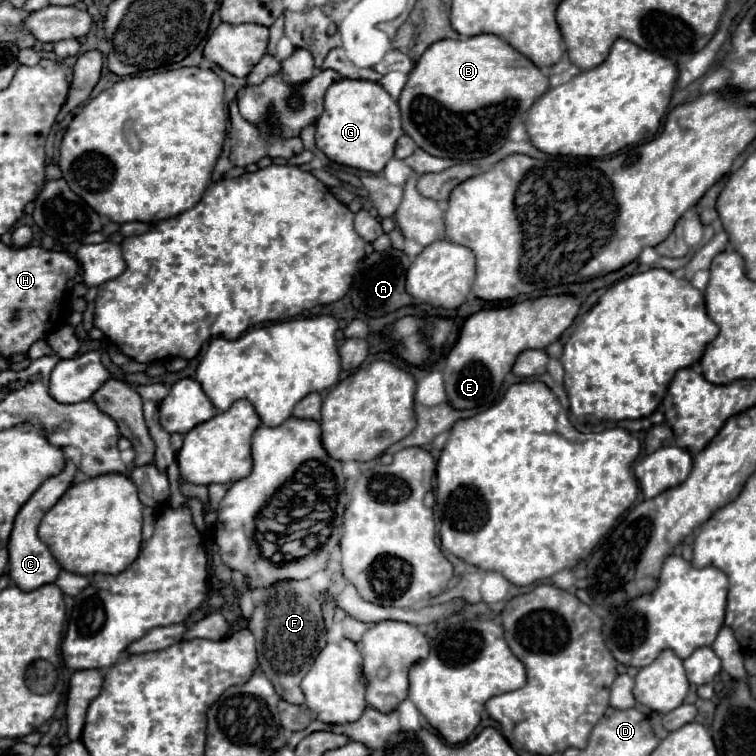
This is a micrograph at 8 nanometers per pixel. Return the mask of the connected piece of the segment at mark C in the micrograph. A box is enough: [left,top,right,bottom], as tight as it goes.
[8,460,76,592]

